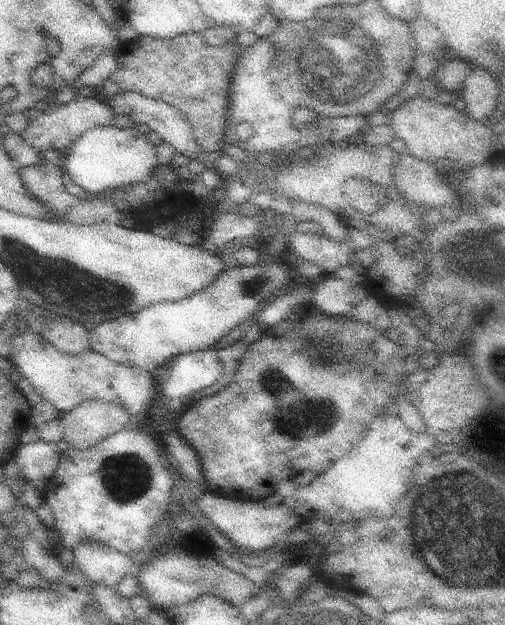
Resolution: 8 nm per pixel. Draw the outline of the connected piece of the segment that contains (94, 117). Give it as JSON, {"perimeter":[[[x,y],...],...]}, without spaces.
{"perimeter":[[[78,95],[72,101],[61,106],[51,105],[41,113],[36,119],[32,120],[28,127],[21,133],[22,139],[34,149],[56,149],[56,151],[68,151],[71,145],[78,141],[85,131],[91,130],[96,126],[111,126],[115,123],[117,115],[112,106],[101,96],[84,97]]]}

